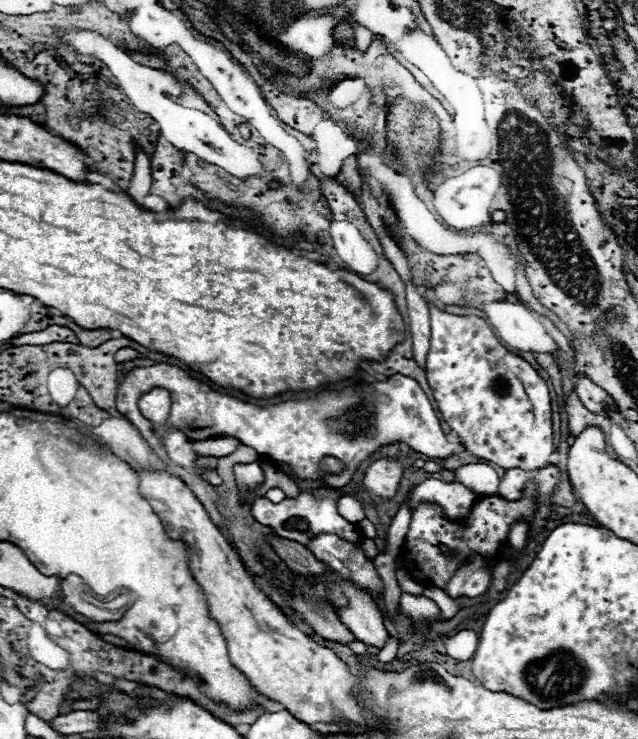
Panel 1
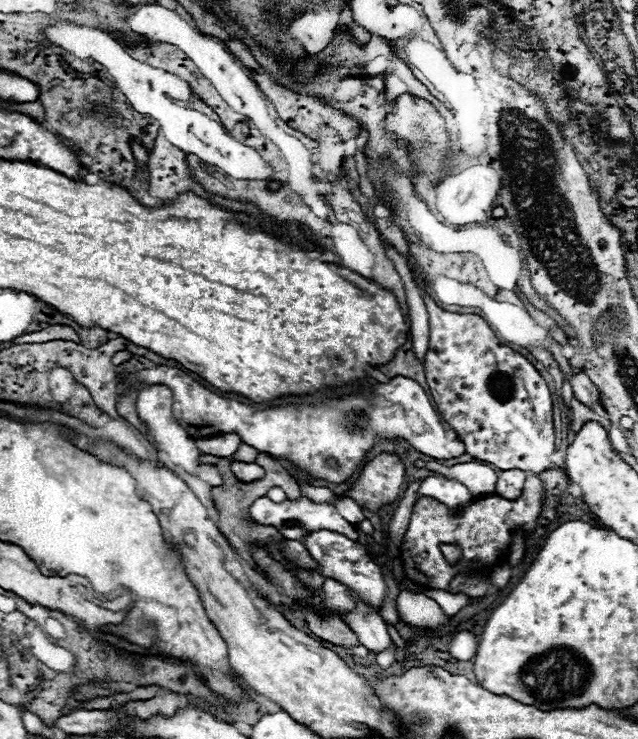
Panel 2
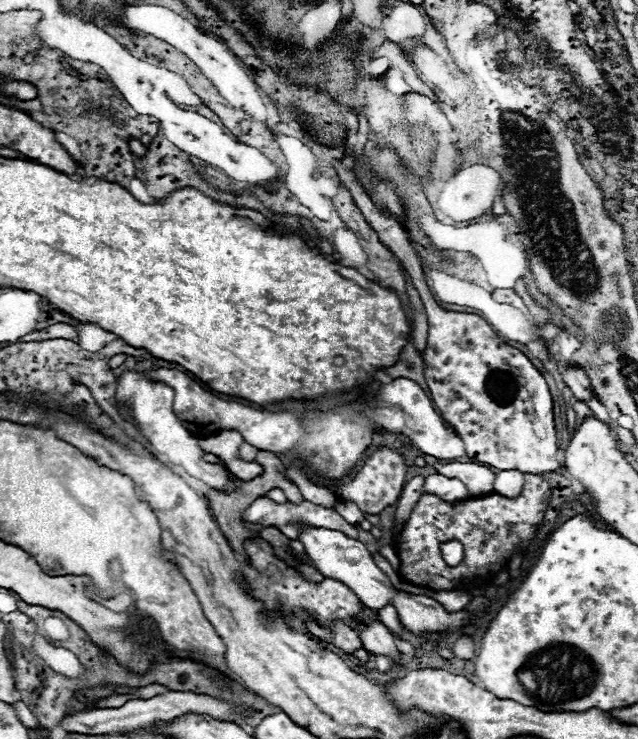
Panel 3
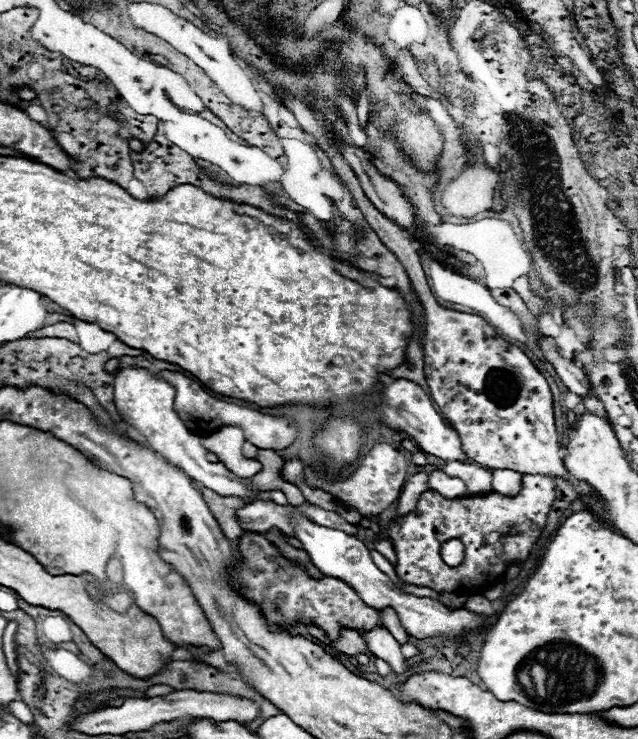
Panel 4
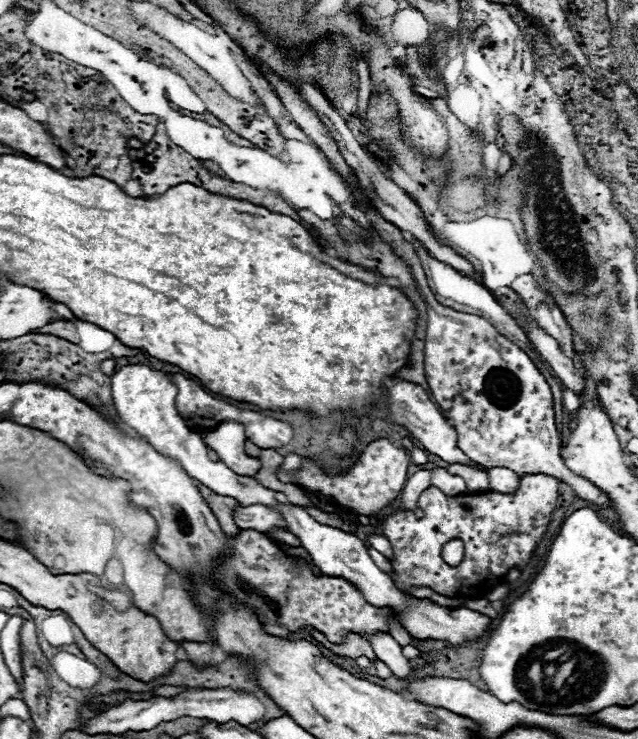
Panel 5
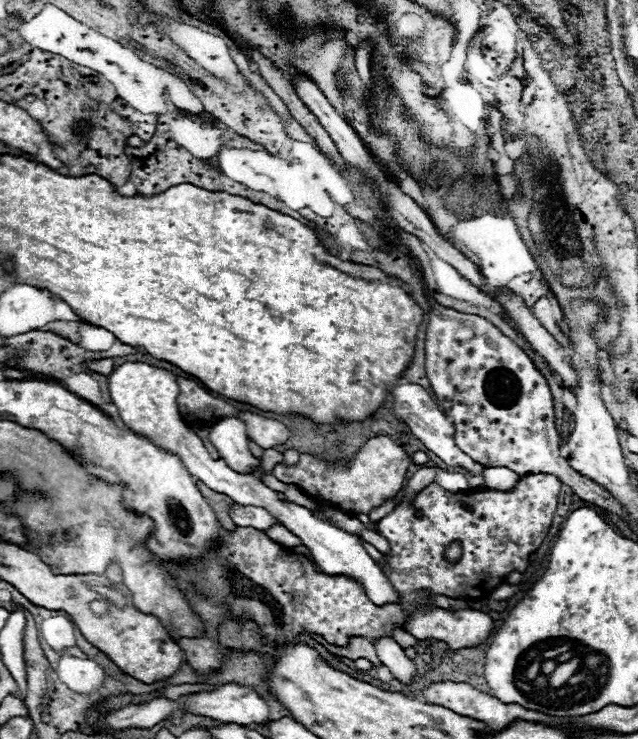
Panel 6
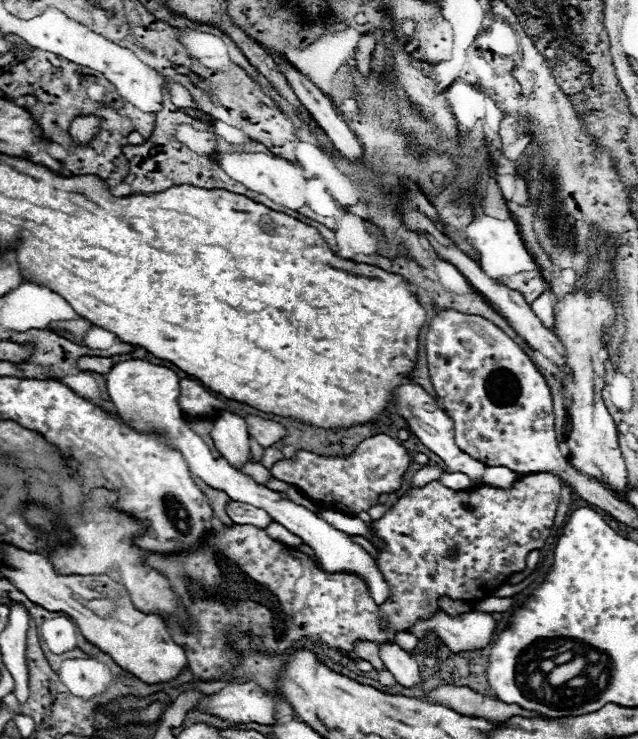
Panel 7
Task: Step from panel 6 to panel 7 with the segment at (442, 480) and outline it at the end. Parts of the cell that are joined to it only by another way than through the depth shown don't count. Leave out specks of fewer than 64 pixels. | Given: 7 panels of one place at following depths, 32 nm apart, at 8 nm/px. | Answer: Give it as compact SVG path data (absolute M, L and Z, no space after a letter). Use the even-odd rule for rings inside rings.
M444 472L438 478L438 482L450 490L468 490L470 488L470 478L462 472Z

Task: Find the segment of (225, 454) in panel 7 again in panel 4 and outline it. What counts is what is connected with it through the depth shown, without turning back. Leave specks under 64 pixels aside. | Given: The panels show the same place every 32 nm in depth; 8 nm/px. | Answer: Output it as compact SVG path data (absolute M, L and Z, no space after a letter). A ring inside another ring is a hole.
M224 426L216 430L216 434L210 434L202 440L202 446L208 452L214 452L230 472L234 472L240 478L252 478L262 470L262 464L258 460L246 460L242 456L242 444L244 434L236 426Z

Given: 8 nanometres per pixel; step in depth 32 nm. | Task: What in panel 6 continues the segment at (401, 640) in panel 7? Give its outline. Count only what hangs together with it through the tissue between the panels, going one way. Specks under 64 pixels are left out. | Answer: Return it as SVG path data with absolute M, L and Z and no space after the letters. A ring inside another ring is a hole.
M394 628L392 630L392 638L402 646L402 648L408 648L408 646L416 646L416 638L412 634L408 634L404 628Z

